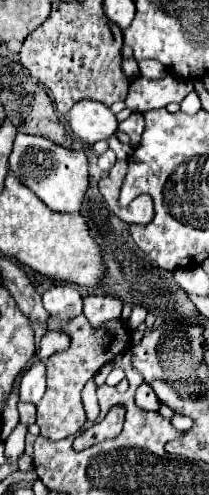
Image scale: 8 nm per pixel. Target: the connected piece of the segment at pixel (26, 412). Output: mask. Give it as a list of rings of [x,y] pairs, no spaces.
[[[19,402],[18,403],[18,411],[19,411],[19,422],[30,426],[36,422],[36,407],[35,405],[29,402]]]

